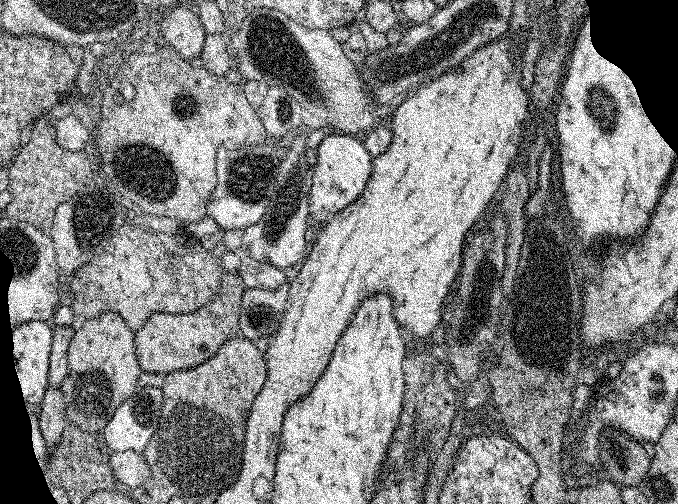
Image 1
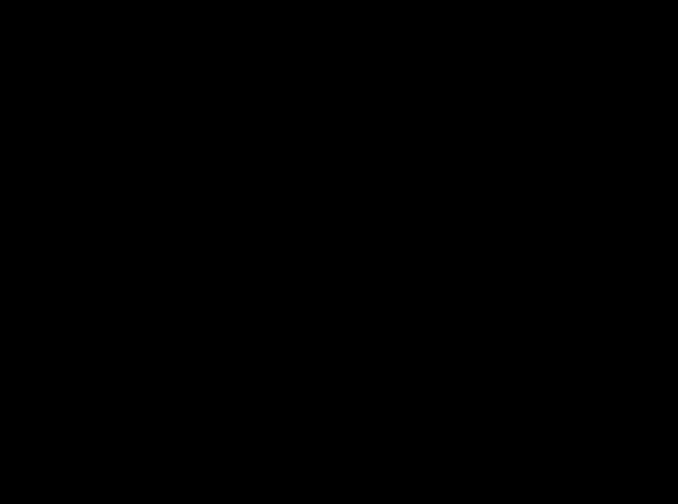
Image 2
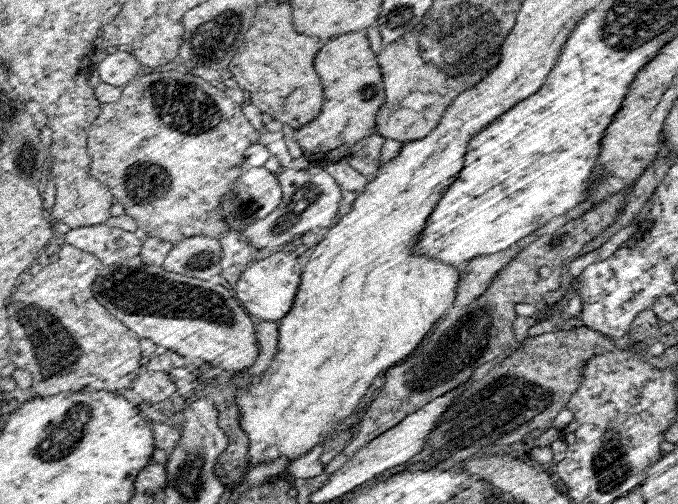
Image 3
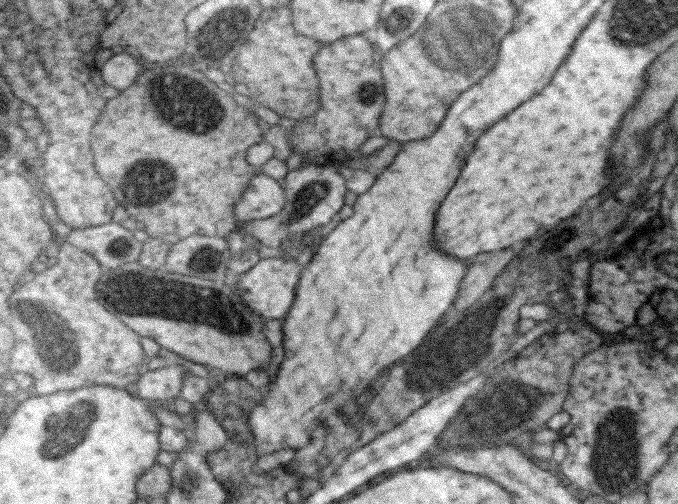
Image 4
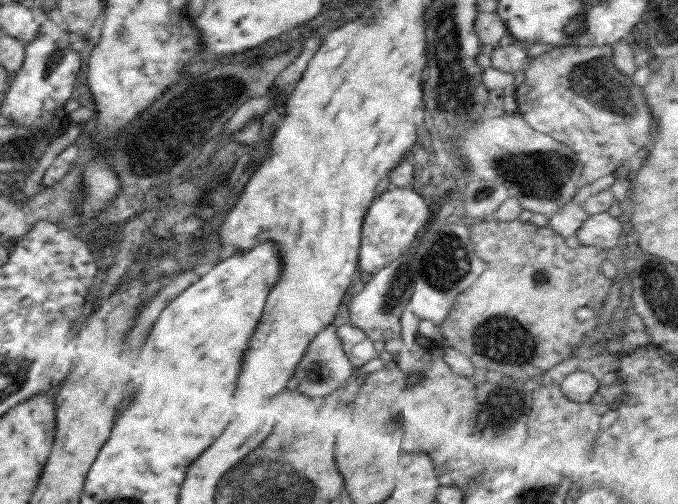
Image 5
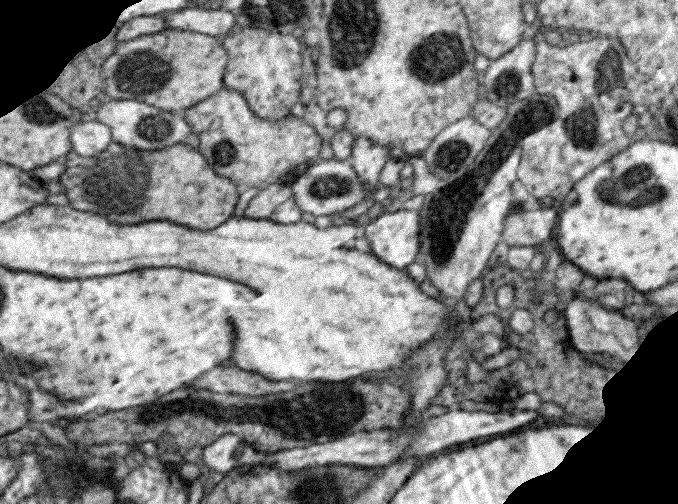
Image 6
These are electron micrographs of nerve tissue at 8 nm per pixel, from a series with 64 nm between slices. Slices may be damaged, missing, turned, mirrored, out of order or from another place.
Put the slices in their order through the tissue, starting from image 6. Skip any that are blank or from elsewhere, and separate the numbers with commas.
6, 4, 3, 1, 5

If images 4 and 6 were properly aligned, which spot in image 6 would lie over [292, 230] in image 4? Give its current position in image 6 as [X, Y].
[373, 194]

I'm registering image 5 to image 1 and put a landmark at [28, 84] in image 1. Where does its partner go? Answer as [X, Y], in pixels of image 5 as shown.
[643, 392]

